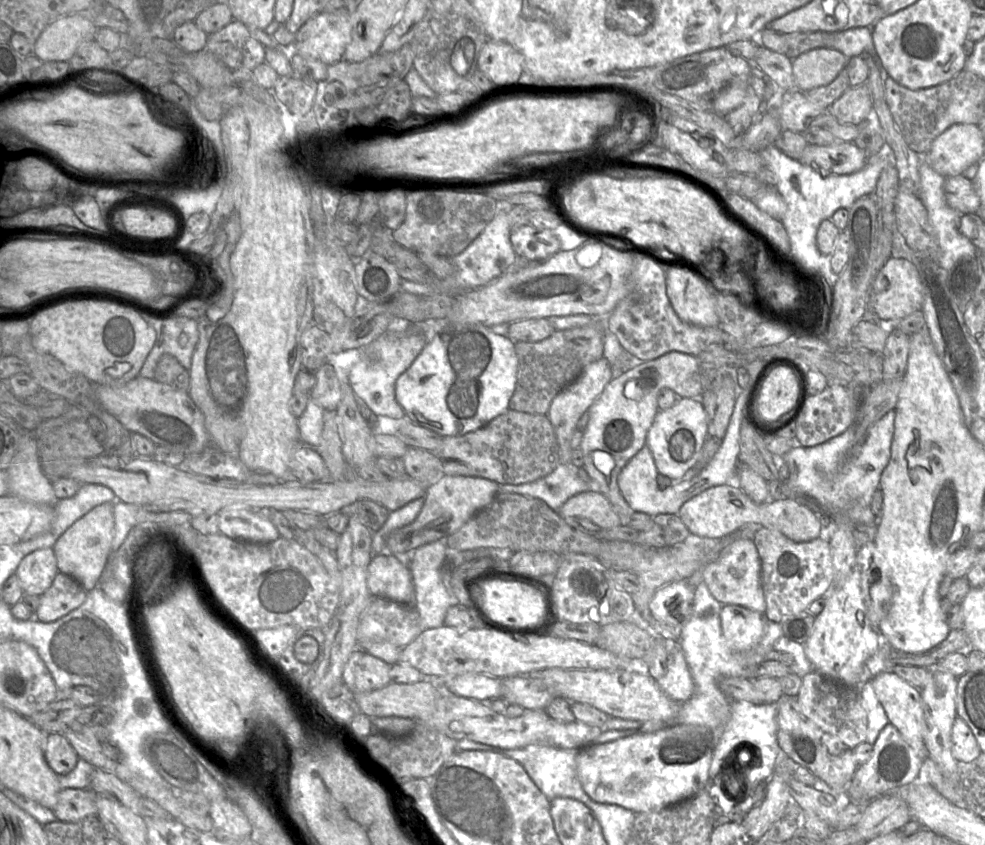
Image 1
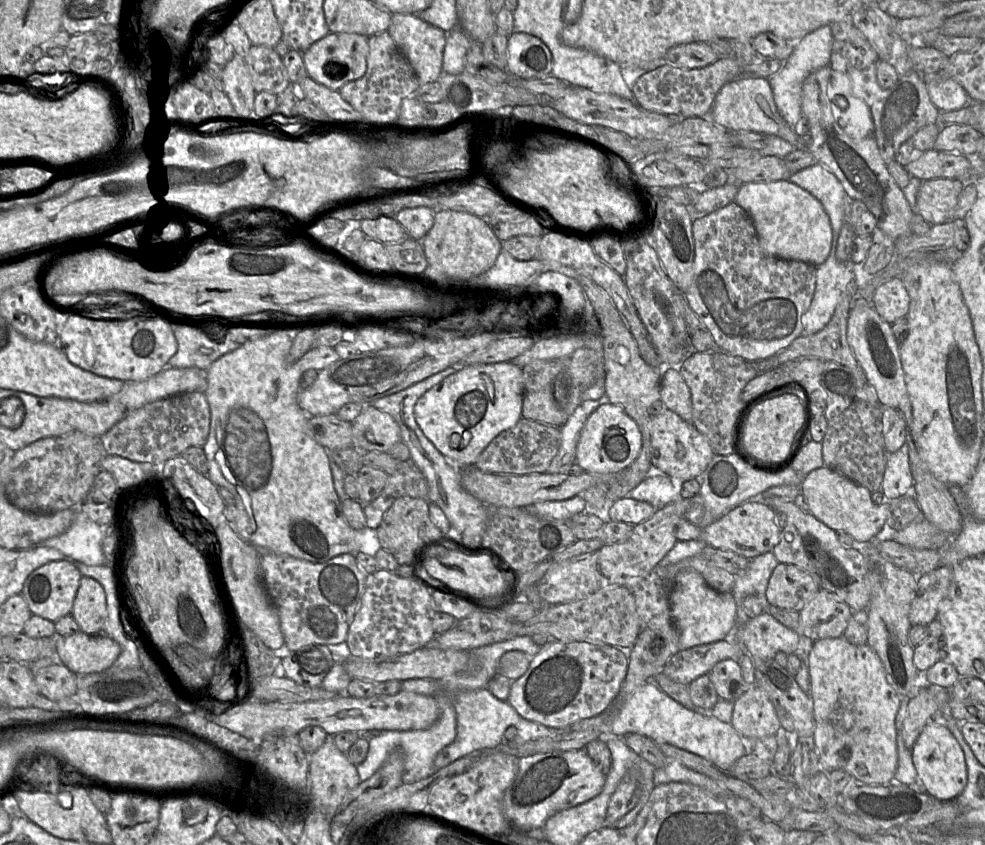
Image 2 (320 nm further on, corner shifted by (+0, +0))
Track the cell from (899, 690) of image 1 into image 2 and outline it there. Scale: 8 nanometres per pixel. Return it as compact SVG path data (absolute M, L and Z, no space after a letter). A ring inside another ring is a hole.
M941 721L929 722L921 731L912 749L912 759L923 791L940 801L955 800L967 784L964 753L948 728Z

